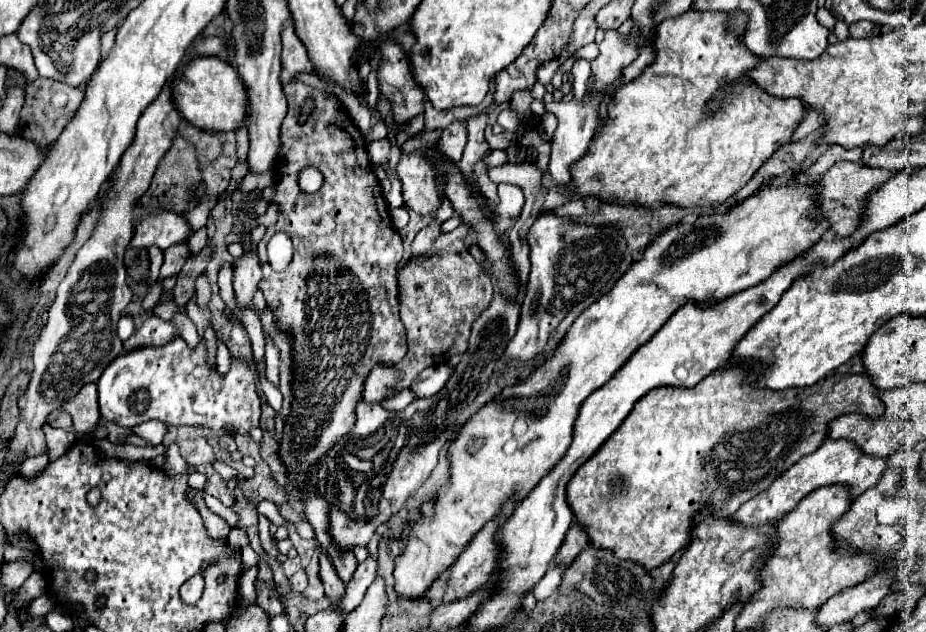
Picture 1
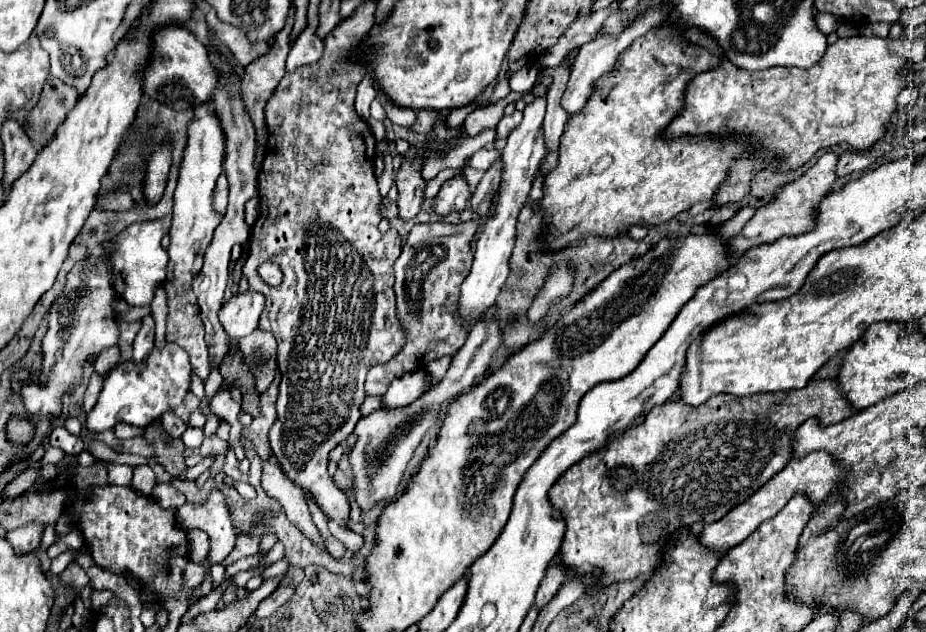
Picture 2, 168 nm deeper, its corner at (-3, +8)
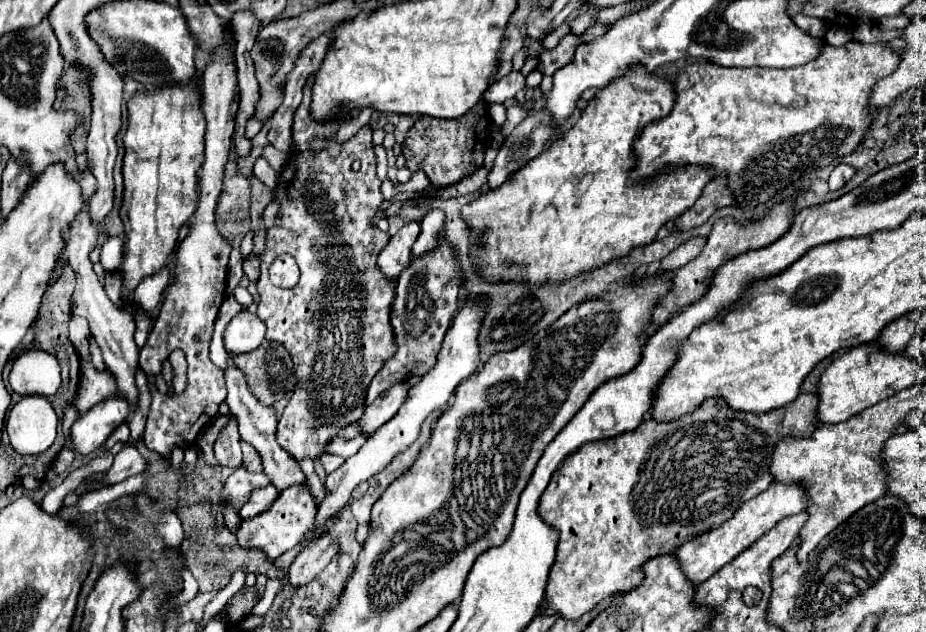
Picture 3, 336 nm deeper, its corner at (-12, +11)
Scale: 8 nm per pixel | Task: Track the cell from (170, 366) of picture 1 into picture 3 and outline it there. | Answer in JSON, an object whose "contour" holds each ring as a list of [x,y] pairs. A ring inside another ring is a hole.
{"contour":[[[114,395],[86,413],[82,413],[72,429],[70,429],[70,439],[74,445],[74,453],[80,455],[90,455],[96,449],[104,445],[104,441],[110,437],[110,433],[130,415],[130,405],[124,401],[124,397]]]}

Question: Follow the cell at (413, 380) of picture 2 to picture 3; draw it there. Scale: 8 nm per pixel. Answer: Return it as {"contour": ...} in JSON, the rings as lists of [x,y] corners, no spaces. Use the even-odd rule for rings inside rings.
{"contour":[[[394,385],[392,389],[384,391],[372,405],[368,405],[358,421],[362,435],[372,435],[378,427],[382,427],[386,421],[390,421],[400,405],[404,403],[404,397],[408,395],[408,385]]]}

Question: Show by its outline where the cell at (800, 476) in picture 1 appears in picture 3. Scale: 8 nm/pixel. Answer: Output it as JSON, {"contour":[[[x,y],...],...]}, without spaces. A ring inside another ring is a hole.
{"contour":[[[772,483],[764,493],[756,495],[752,501],[746,501],[732,519],[728,519],[718,529],[712,529],[688,543],[684,543],[674,555],[678,559],[680,571],[688,581],[698,587],[708,577],[712,577],[720,567],[730,563],[734,557],[738,557],[746,547],[750,547],[758,537],[762,537],[766,531],[770,531],[778,521],[784,517],[796,515],[804,509],[804,489],[800,485],[780,485]]]}

